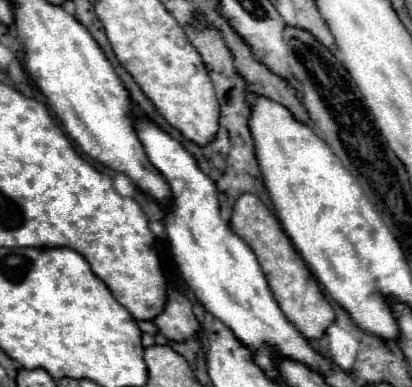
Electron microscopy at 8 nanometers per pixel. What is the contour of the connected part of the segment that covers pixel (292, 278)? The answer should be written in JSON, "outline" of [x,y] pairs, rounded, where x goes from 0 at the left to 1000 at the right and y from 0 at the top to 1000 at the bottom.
{"outline":[[[592,501],[568,527],[568,553],[558,568],[563,594],[617,646],[636,703],[660,744],[670,780],[680,786],[689,817],[748,873],[767,879],[782,873],[791,848],[811,832],[811,796],[786,770],[782,749],[757,749],[752,724],[757,708],[733,677],[733,667],[709,641],[709,625],[689,605],[675,563],[641,532],[641,522],[621,501]]]}

